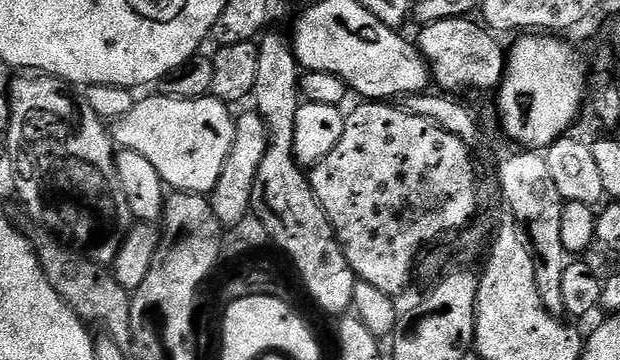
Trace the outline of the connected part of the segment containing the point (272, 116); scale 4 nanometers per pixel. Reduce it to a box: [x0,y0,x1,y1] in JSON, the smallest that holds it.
[251,31,357,314]

